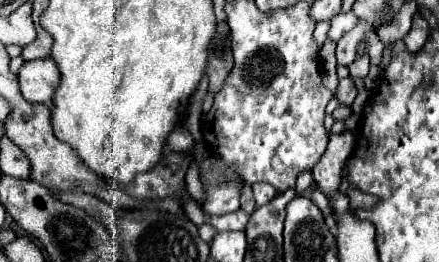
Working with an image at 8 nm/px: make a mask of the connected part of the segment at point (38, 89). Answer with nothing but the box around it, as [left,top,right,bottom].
[18,57,60,105]

